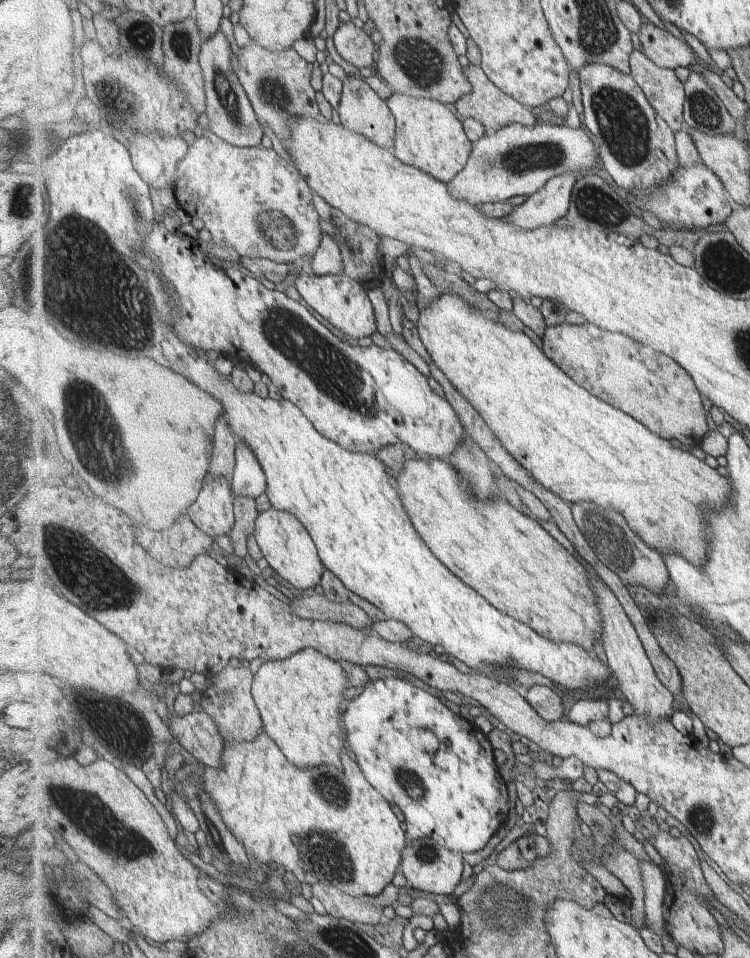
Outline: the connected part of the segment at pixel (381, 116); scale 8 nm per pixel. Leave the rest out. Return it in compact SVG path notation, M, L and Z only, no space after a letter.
M350 77L345 82L342 104L338 109L338 120L352 132L368 136L376 144L394 150L397 143L397 116L390 108L389 101L384 100L363 78Z

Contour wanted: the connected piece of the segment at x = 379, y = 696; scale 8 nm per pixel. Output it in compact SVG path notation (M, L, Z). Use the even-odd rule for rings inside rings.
M384 678L372 681L364 692L347 703L345 730L354 756L366 774L366 778L388 798L394 800L406 816L407 840L435 839L454 851L478 852L488 846L500 828L511 825L514 814L514 793L502 770L496 764L494 748L488 733L474 719L466 719L447 701L430 694L428 690L414 686L402 678ZM430 730L439 738L439 748L430 754L430 748L422 744L422 732Z

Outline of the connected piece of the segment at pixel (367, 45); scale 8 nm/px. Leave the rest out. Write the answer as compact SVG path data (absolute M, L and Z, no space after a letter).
M344 17L333 38L339 54L346 61L358 69L375 69L380 46L372 40L370 27Z

